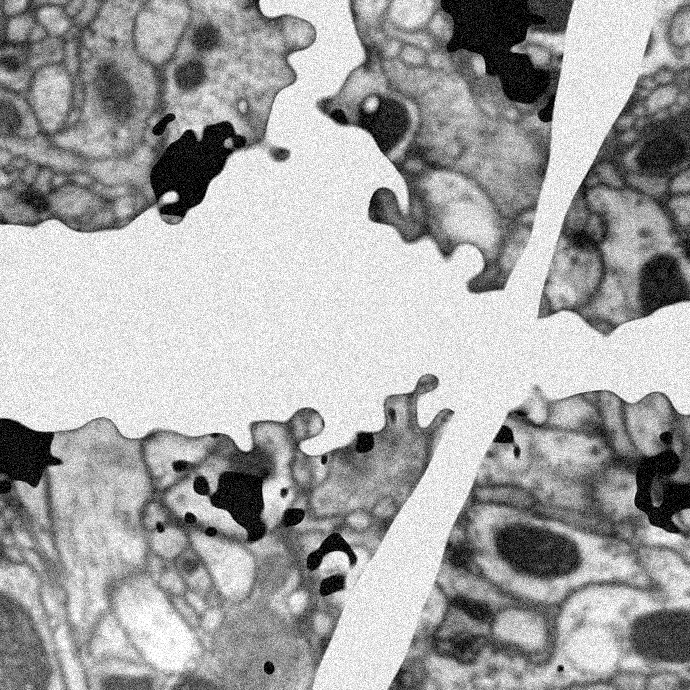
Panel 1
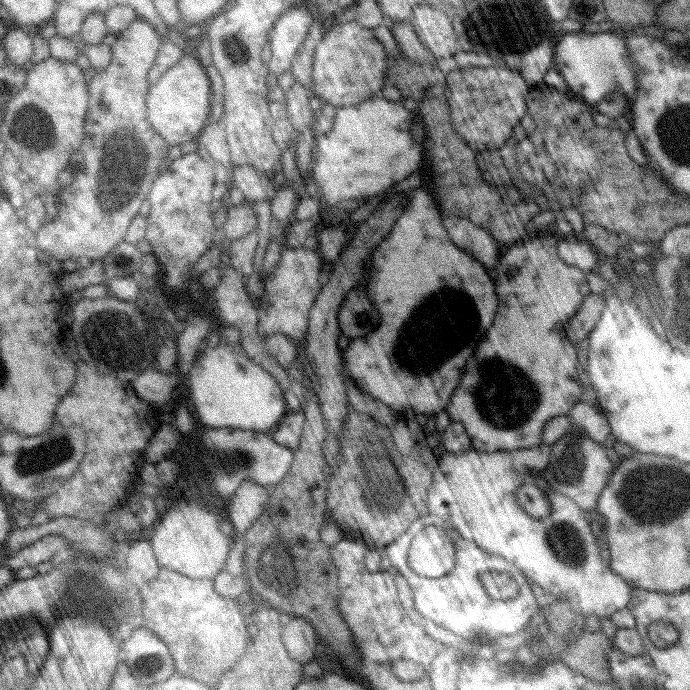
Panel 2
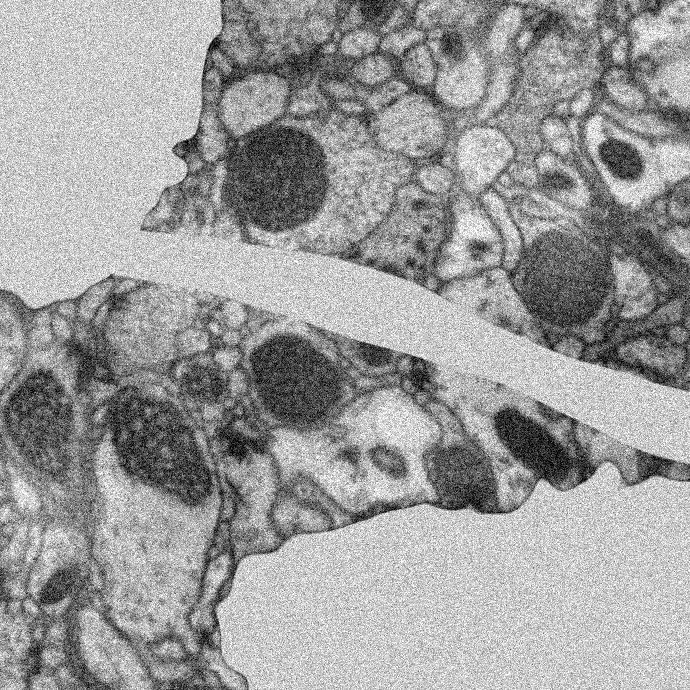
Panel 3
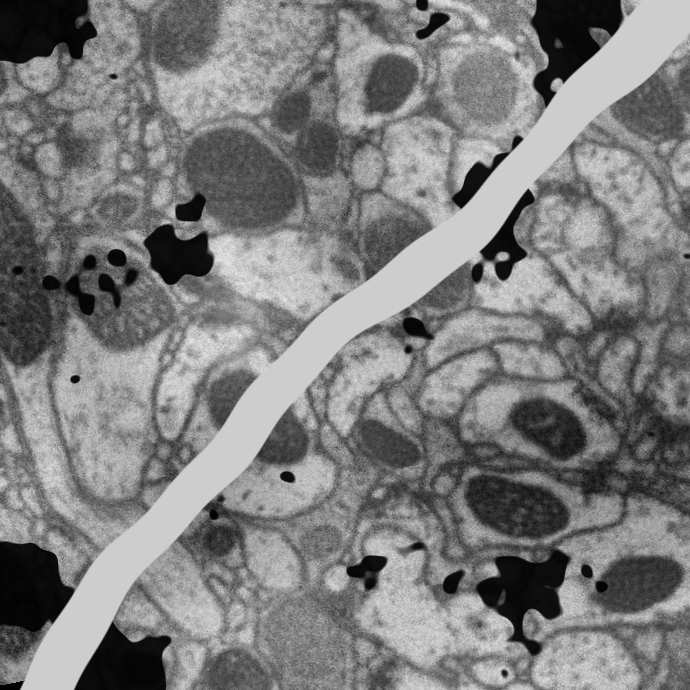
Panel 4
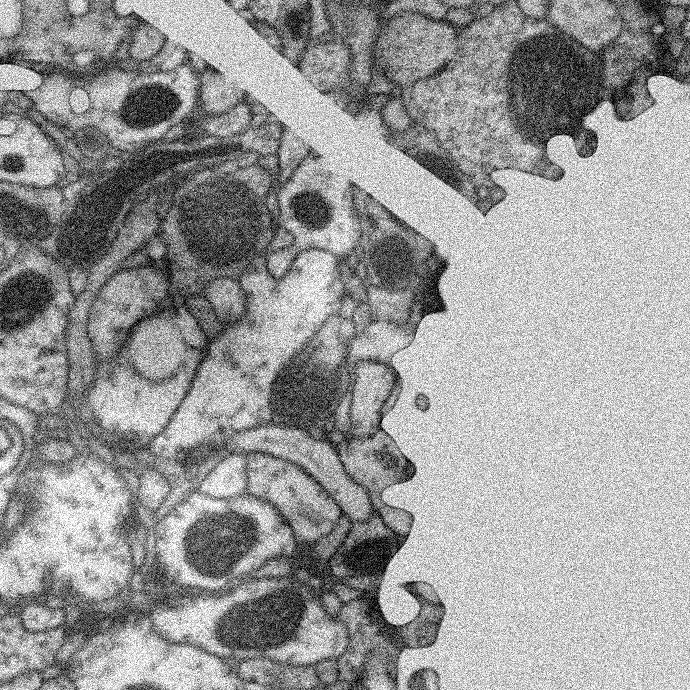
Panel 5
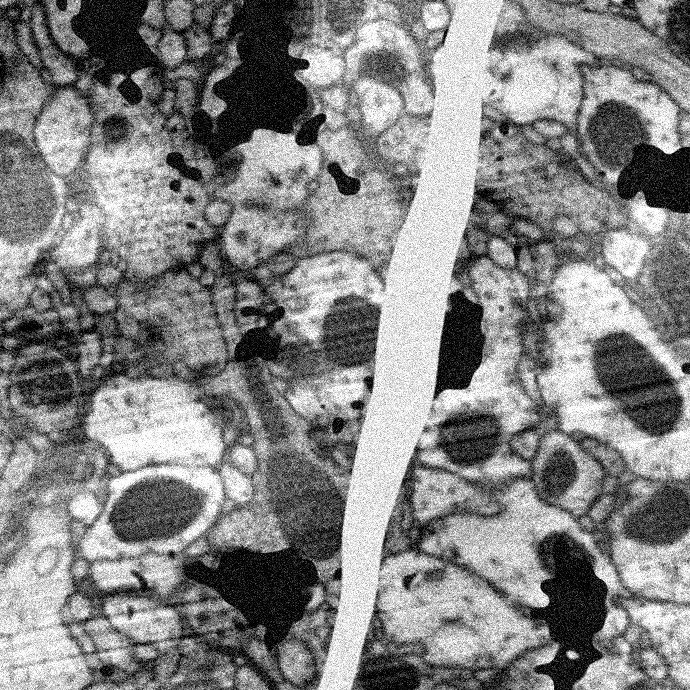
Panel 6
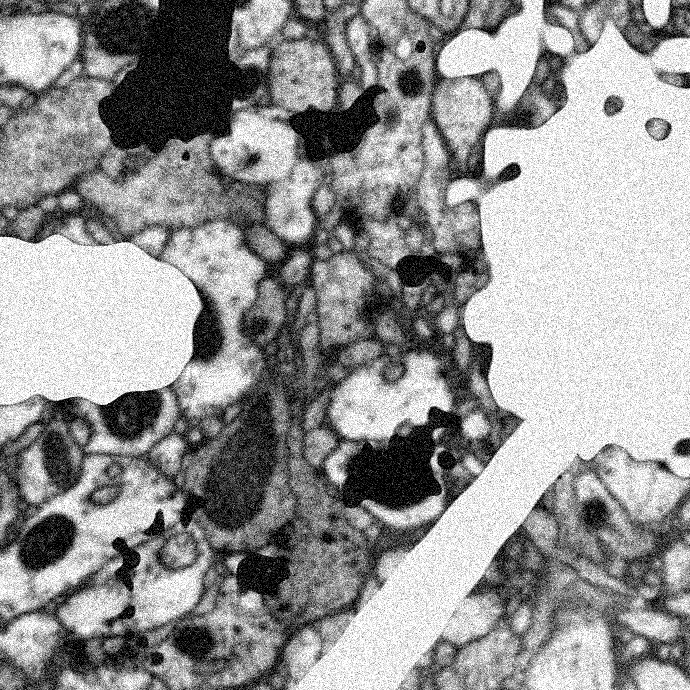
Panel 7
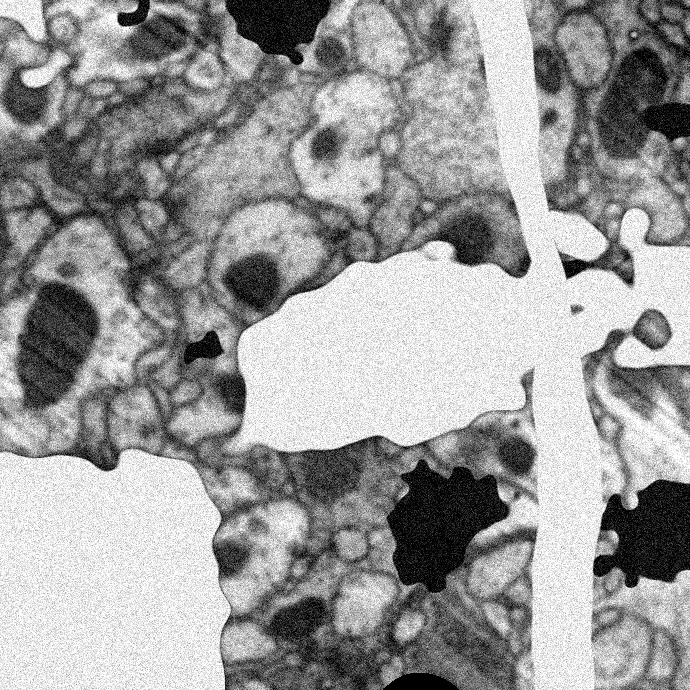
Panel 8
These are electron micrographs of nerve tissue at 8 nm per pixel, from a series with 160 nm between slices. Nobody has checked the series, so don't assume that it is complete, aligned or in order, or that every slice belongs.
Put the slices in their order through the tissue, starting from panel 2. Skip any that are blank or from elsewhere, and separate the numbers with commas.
2, 7, 6, 8, 1, 4, 5, 3

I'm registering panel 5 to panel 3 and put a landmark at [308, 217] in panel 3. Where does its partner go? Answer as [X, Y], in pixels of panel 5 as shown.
[514, 141]

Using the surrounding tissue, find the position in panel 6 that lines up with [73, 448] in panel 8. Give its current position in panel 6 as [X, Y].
[643, 489]

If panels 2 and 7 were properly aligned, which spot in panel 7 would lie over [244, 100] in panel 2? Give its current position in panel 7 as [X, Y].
[401, 116]

